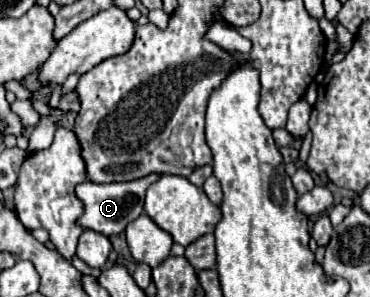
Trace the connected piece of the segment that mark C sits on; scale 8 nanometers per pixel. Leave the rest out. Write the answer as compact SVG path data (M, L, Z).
M146 175L144 179L134 179L134 181L124 181L124 183L106 183L106 185L98 185L92 181L84 181L76 187L76 197L84 201L84 215L78 219L78 223L84 229L92 229L96 233L102 235L116 235L122 233L126 229L126 225L130 221L134 221L138 215L142 215L140 207L144 203L144 195L146 189L160 179L160 175Z

